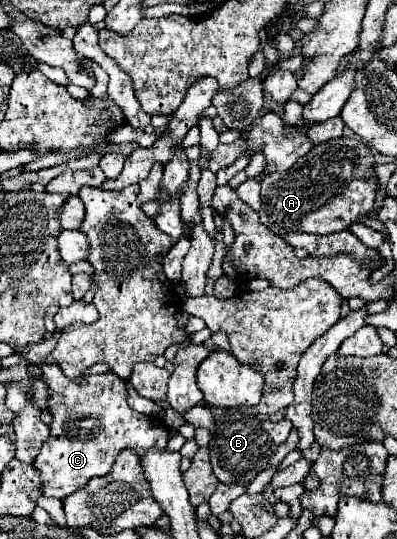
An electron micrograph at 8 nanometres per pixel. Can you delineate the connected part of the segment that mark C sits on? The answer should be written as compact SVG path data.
M41 364L43 378L49 390L47 410L53 416L49 424L49 438L41 446L33 466L41 474L43 496L67 498L83 488L91 478L105 476L117 454L131 448L135 454L145 454L149 448L167 448L167 426L161 418L151 418L135 412L127 404L125 382L115 374L91 374L77 378L77 382L63 376L57 364Z

